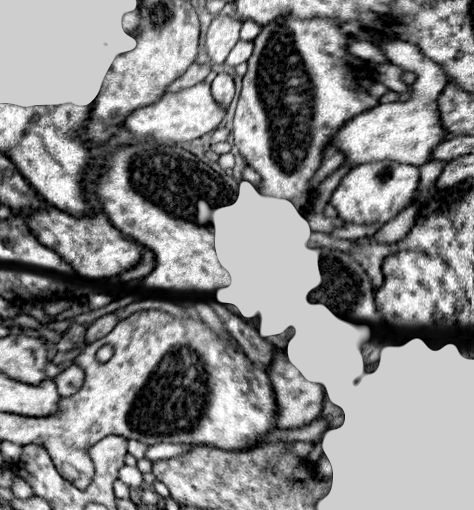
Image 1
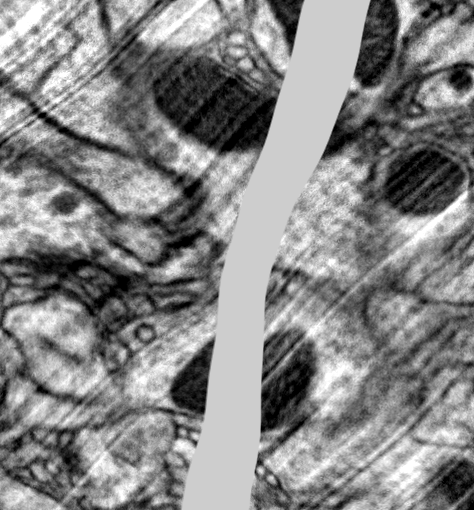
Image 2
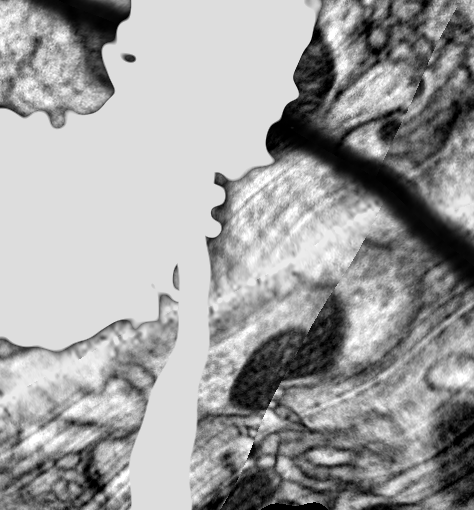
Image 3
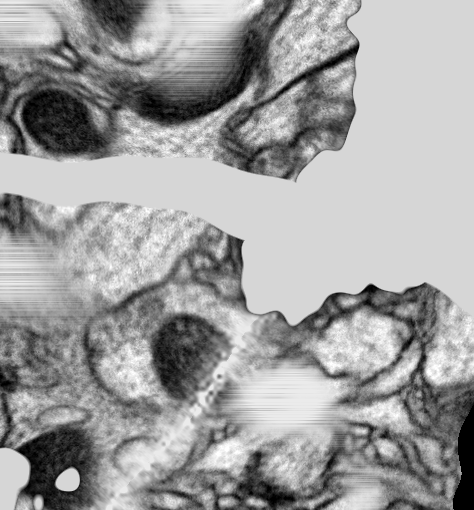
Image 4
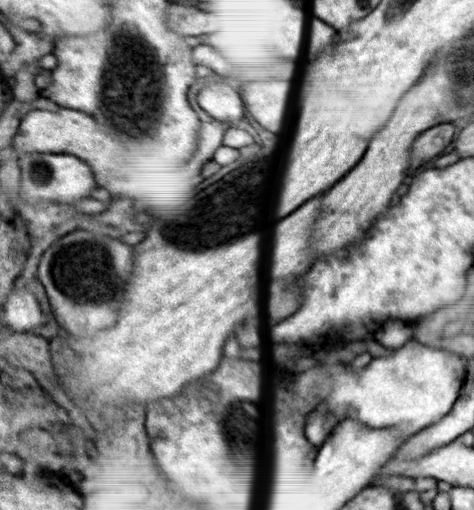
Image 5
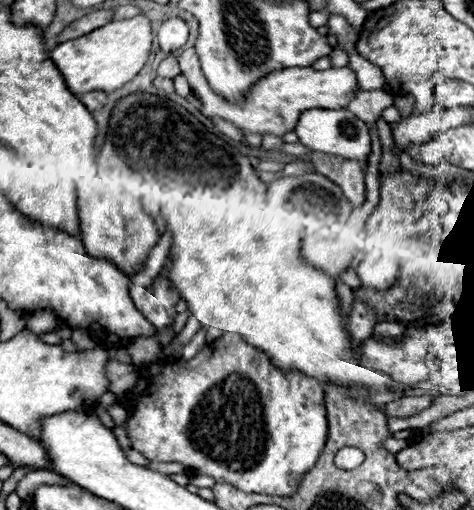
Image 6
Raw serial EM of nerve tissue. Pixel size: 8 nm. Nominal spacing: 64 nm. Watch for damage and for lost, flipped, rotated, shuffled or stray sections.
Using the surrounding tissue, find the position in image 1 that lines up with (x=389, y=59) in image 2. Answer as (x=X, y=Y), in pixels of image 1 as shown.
(x=307, y=144)

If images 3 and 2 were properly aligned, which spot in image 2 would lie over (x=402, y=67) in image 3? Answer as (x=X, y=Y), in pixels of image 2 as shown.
(x=467, y=27)

